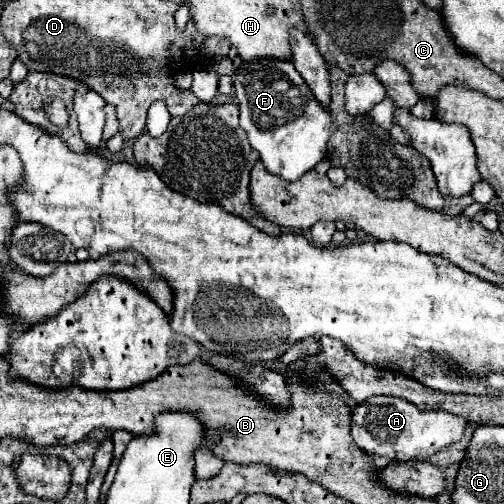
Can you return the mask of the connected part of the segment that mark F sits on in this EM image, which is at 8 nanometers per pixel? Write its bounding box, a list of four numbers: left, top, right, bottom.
[234,58,334,180]

